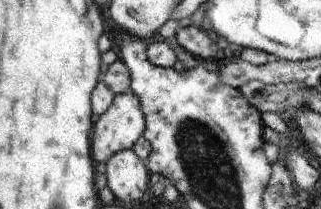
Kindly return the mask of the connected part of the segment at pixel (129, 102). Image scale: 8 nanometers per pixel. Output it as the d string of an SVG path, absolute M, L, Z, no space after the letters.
M131 91L116 94L109 109L95 122L92 149L96 163L107 163L114 153L131 150L145 131L139 97Z

